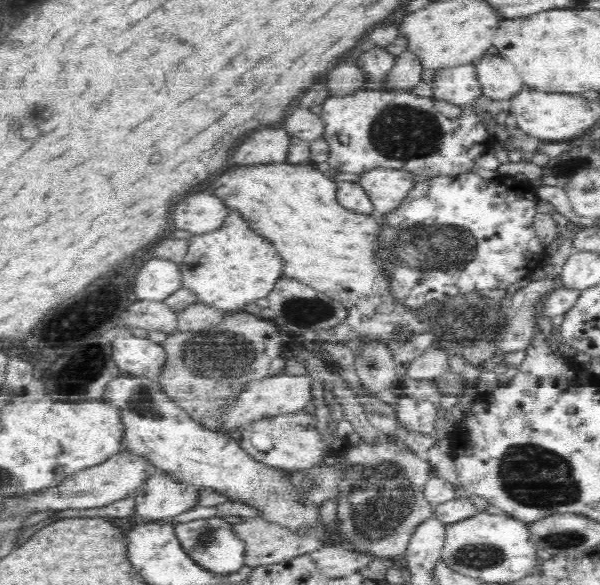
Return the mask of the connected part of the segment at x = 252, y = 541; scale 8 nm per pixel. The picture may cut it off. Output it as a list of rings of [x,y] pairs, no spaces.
[[[258,517],[243,519],[233,530],[246,541],[246,564],[252,568],[308,555],[323,545],[323,541],[315,537],[295,535]]]

